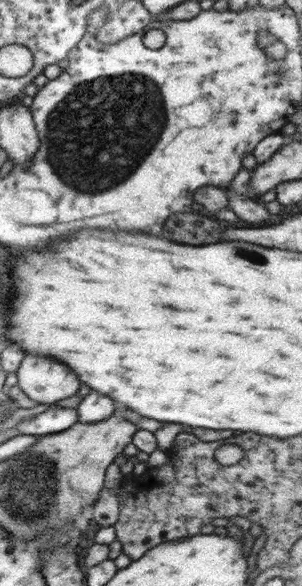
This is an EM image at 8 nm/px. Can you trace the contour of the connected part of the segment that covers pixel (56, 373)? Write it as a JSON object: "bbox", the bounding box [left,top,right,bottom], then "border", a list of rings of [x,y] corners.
{"bbox":[16,356,81,405],"border":[[[25,356],[16,374],[19,388],[31,400],[42,405],[52,405],[69,398],[81,386],[69,366],[43,356]]]}

